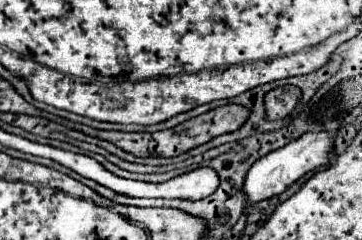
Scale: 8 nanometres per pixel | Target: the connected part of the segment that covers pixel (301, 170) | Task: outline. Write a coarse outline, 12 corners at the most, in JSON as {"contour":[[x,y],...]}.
{"contour":[[305,133],[257,159],[245,203],[281,195],[327,163],[335,133]]}

